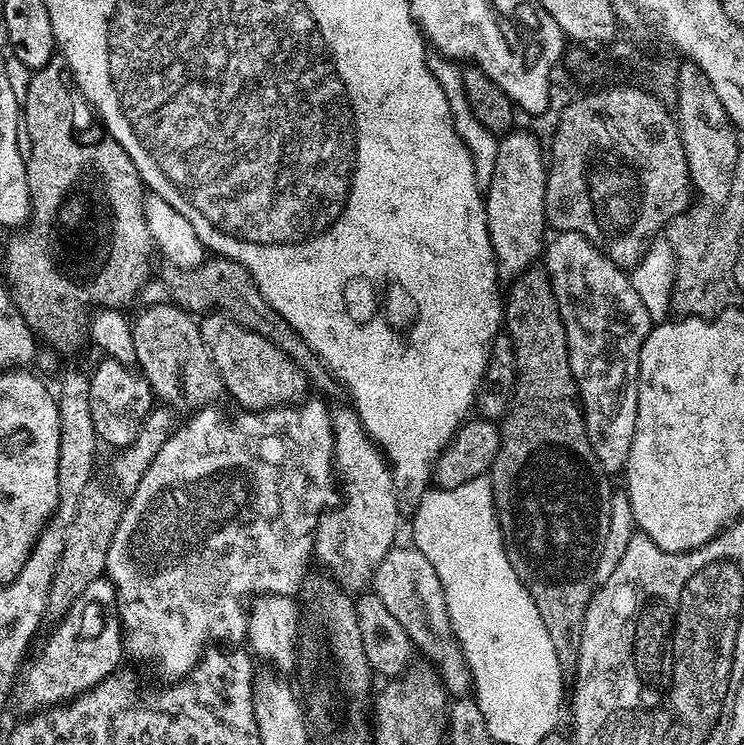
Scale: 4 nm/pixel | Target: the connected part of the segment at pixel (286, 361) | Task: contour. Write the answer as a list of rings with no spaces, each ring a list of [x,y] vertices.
[[[218,311],[207,313],[199,321],[202,342],[210,350],[210,358],[224,383],[224,391],[240,403],[241,409],[261,412],[263,408],[282,408],[295,405],[305,399],[304,391],[310,388],[310,381],[304,371],[295,364],[274,342],[266,342],[262,334],[246,330],[237,320]]]

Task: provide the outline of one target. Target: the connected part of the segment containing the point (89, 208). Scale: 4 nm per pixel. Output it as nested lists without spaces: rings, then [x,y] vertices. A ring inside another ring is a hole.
[[[53,58],[44,68],[35,69],[29,78],[29,89],[26,90],[26,98],[22,103],[22,127],[30,134],[33,142],[30,156],[26,159],[28,166],[28,189],[30,190],[30,202],[32,203],[31,217],[23,230],[17,231],[16,236],[8,244],[4,252],[4,272],[8,275],[7,295],[11,296],[13,304],[22,314],[22,318],[32,328],[33,333],[41,341],[44,340],[49,349],[57,353],[76,352],[83,346],[88,333],[90,313],[97,308],[119,308],[131,300],[135,301],[140,294],[140,288],[150,279],[148,271],[152,268],[152,256],[154,257],[154,245],[150,236],[150,230],[146,226],[146,214],[144,213],[144,198],[146,189],[143,180],[140,179],[134,162],[130,162],[130,154],[126,154],[124,147],[110,135],[107,128],[98,119],[91,104],[85,100],[80,88],[76,84],[72,72],[68,69],[68,63],[62,58]]]

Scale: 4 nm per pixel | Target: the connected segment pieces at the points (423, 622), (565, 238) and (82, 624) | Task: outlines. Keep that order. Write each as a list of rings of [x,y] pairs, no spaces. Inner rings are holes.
[[[415,546],[400,547],[392,547],[386,558],[378,562],[372,575],[371,591],[382,598],[386,610],[390,610],[390,614],[394,614],[394,619],[401,624],[402,630],[406,630],[412,639],[413,649],[419,650],[419,653],[421,650],[427,663],[435,668],[449,697],[467,697],[473,691],[472,671],[466,662],[464,651],[460,649],[460,643],[452,633],[442,582],[438,574],[434,574],[434,566],[430,566],[430,558],[426,558],[426,554],[419,552]]]
[[[556,232],[555,235],[547,241],[546,247],[542,253],[543,267],[548,270],[548,277],[552,283],[554,290],[554,298],[558,302],[558,310],[564,319],[566,326],[566,338],[568,339],[568,353],[570,354],[570,370],[576,379],[576,390],[580,393],[580,402],[584,410],[584,421],[588,427],[588,440],[592,444],[592,449],[596,455],[596,459],[605,473],[612,472],[623,473],[625,471],[628,455],[630,454],[630,446],[634,442],[634,434],[636,433],[636,415],[638,414],[638,378],[640,377],[640,351],[646,342],[648,333],[654,327],[654,321],[650,318],[650,314],[646,314],[646,306],[642,306],[642,298],[638,298],[638,290],[634,290],[629,273],[625,269],[619,268],[614,262],[610,262],[610,258],[606,258],[606,254],[602,254],[595,246],[588,241],[582,234],[577,232]]]
[[[101,578],[90,582],[90,586],[78,594],[78,602],[70,606],[61,620],[55,621],[53,628],[56,629],[49,634],[44,649],[36,660],[27,661],[22,672],[24,689],[20,692],[20,704],[25,713],[73,700],[119,669],[116,667],[125,651],[120,618],[114,611],[115,602],[116,587],[111,580]]]

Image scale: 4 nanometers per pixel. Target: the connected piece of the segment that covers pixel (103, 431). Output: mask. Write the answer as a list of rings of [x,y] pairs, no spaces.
[[[111,358],[101,359],[96,369],[91,369],[90,418],[94,418],[94,430],[101,445],[109,444],[112,450],[130,446],[138,438],[138,430],[146,414],[154,406],[154,393],[148,381],[135,367]]]

